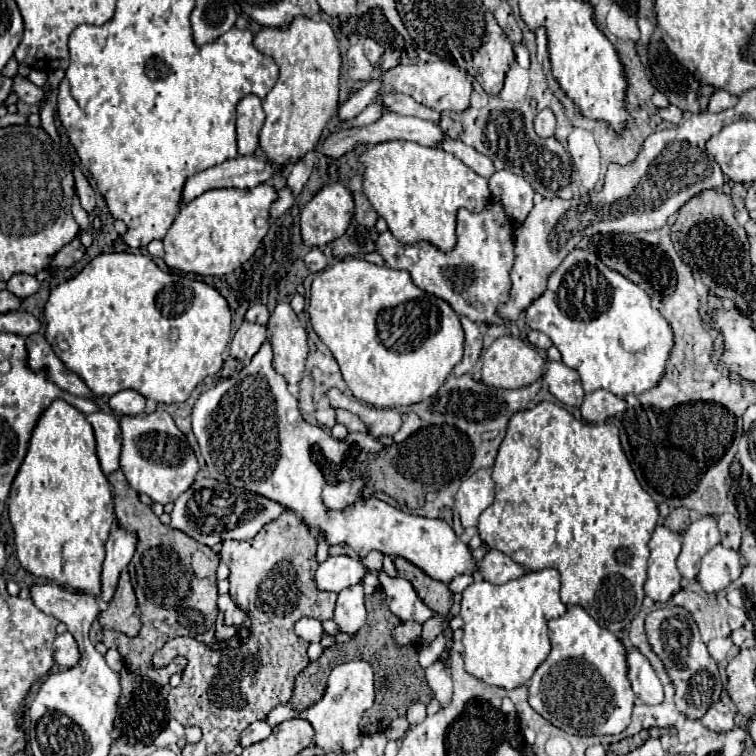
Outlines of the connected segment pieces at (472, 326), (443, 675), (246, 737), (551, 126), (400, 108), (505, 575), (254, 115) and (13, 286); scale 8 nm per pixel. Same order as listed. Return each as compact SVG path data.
M461 317L461 325L463 325L463 331L465 331L465 353L463 353L463 359L453 369L455 375L465 375L465 373L473 371L473 367L479 359L481 345L483 345L483 335L481 335L477 323L473 323L467 317Z
M433 663L427 669L427 681L429 681L429 687L435 691L435 699L439 701L439 705L447 707L447 703L451 701L451 695L453 695L451 675L449 675L447 667L443 667L441 663Z
M255 721L255 723L251 723L251 727L247 727L247 731L243 731L239 745L249 747L253 743L259 743L259 741L267 739L269 735L271 735L271 727L265 721Z
M543 109L543 111L539 111L539 115L535 117L535 133L537 133L539 137L553 137L553 133L555 133L555 123L557 123L557 119L555 119L553 111L551 111L551 109Z
M403 93L381 95L377 101L387 105L391 109L391 113L397 113L397 115L413 115L413 117L427 119L427 121L433 121L433 123L439 123L439 119L441 119L439 111L425 107L425 105L417 103L415 99L411 99L409 95L403 95Z
M491 549L485 555L485 559L479 561L479 573L489 583L507 583L511 579L519 579L521 575L525 575L527 569L515 563L509 555Z
M247 95L237 105L237 143L239 155L251 155L259 145L259 131L263 127L265 113L257 95Z
M23 273L13 275L13 277L7 281L7 289L9 289L13 295L17 295L19 299L25 299L25 297L37 293L39 285L41 285L41 283L37 281L35 275L23 275Z

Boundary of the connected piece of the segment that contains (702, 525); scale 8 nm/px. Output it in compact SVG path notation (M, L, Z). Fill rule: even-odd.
M701 517L683 533L683 549L677 557L677 567L685 581L693 581L699 573L701 557L719 543L719 529L715 517Z

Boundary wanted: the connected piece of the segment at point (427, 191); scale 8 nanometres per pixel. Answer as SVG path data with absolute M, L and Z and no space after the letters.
M393 139L367 145L359 155L359 161L365 165L363 193L377 215L387 221L395 239L403 245L429 241L443 251L453 249L457 209L465 207L469 211L481 211L491 197L485 177L477 175L457 157L437 147Z

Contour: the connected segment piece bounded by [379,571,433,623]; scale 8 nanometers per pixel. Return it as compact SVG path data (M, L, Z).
M381 571L379 581L387 593L387 605L391 607L393 615L397 615L401 621L425 623L429 617L433 617L433 611L419 599L407 579L389 577L385 571Z

